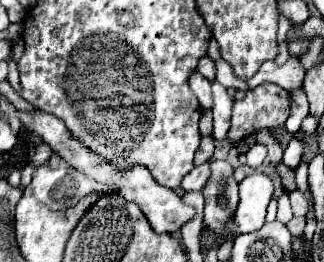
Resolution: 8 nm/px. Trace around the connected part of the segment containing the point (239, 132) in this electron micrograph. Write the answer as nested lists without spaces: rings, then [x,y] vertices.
[[[262,82],[260,86],[248,90],[242,100],[234,102],[230,142],[240,140],[254,130],[284,126],[290,116],[290,108],[290,92],[286,92],[278,84]]]

